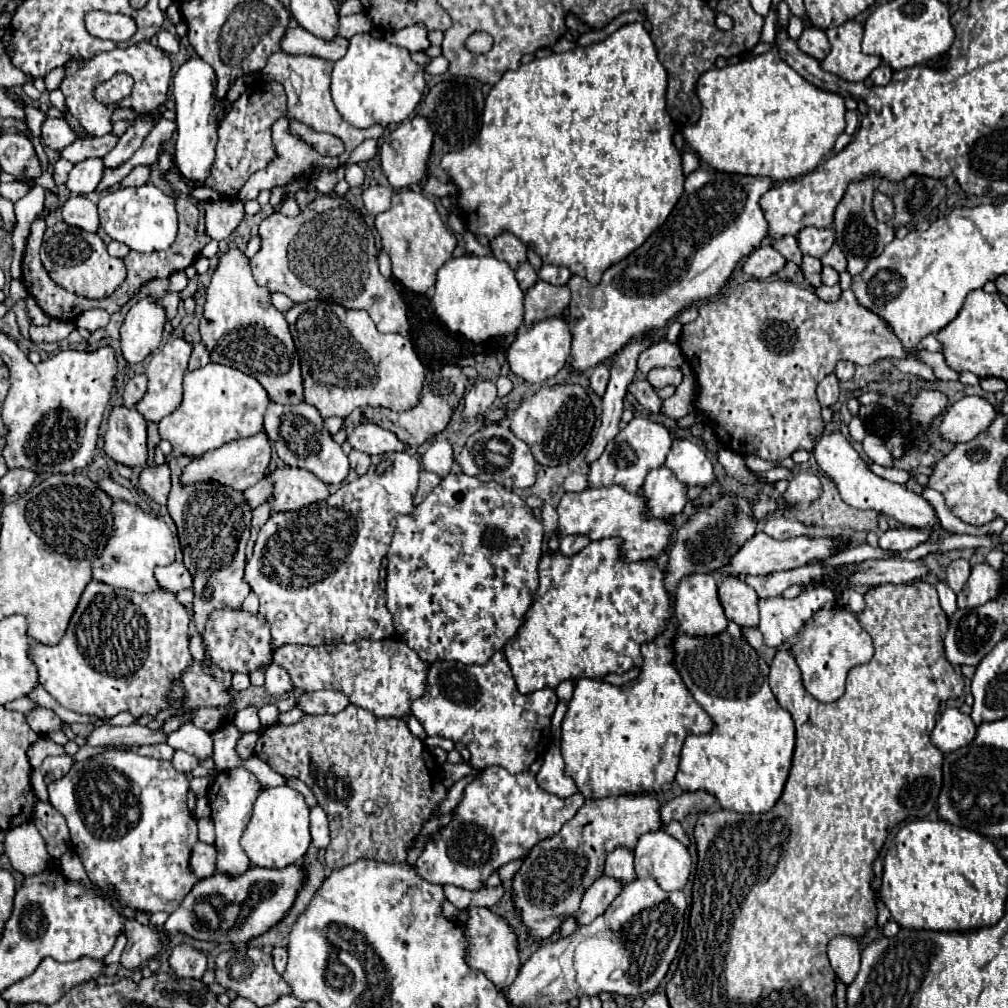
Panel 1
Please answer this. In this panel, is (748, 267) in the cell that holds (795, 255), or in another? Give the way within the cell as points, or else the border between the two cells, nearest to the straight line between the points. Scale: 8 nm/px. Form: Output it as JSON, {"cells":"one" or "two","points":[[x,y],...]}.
{"cells":"two","points":[[769,241],[771,246],[786,261]]}

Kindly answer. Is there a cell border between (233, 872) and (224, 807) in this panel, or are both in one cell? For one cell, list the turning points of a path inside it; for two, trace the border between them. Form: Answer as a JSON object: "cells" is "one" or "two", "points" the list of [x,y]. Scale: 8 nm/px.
{"cells":"one","points":[[233,840]]}

